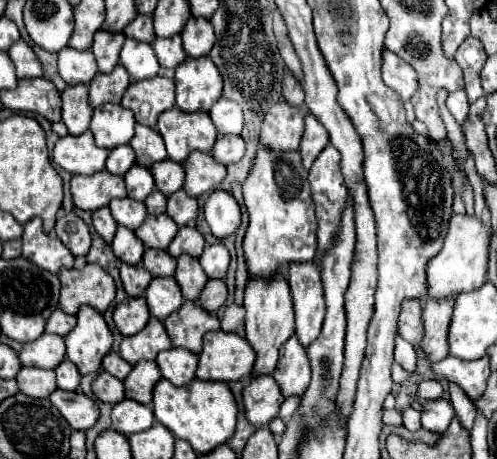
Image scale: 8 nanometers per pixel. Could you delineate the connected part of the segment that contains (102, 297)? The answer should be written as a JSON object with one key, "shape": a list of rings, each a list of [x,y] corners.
{"shape":[[[85,264],[83,270],[59,272],[61,298],[59,308],[67,314],[77,314],[81,306],[93,306],[97,312],[105,312],[115,298],[115,282],[99,264]]]}

